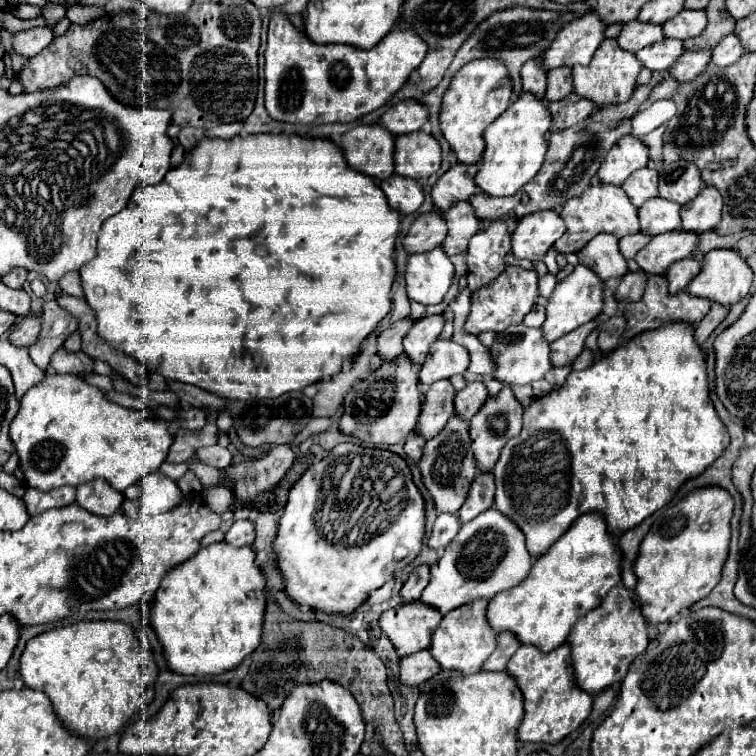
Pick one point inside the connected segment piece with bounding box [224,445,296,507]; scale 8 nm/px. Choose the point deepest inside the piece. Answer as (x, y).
(247, 479)

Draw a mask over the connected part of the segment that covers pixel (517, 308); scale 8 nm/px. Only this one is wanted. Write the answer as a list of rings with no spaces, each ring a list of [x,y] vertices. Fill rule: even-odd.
[[[506,267],[488,287],[482,287],[480,291],[472,293],[472,309],[464,323],[466,333],[480,335],[484,331],[504,331],[504,327],[522,323],[524,315],[530,313],[538,299],[538,275],[536,271],[526,271],[522,267]]]

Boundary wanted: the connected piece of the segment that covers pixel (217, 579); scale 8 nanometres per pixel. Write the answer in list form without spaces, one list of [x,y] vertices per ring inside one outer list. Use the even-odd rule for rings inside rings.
[[[226,541],[202,547],[192,559],[180,563],[164,575],[160,589],[156,591],[154,607],[150,611],[150,623],[164,645],[164,655],[174,673],[182,675],[216,675],[238,667],[248,657],[256,643],[260,643],[260,627],[264,627],[266,611],[266,577],[256,565],[256,553],[252,547],[232,547]]]

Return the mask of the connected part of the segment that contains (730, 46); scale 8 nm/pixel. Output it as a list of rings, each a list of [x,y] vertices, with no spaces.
[[[728,35],[720,41],[720,45],[716,45],[712,49],[712,63],[716,63],[718,67],[726,67],[736,63],[744,53],[744,47],[740,47],[740,39],[736,39],[736,35]]]

